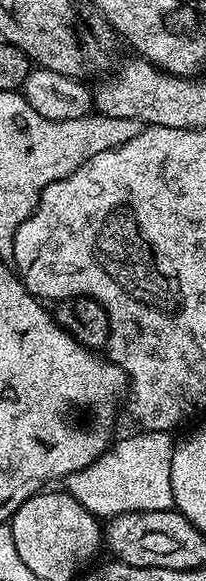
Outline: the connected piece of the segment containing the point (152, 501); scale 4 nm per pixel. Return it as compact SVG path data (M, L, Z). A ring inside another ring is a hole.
M137 430L134 436L110 443L99 457L85 468L78 468L64 477L63 484L88 512L167 512L174 507L171 490L171 462L174 437L168 432Z

